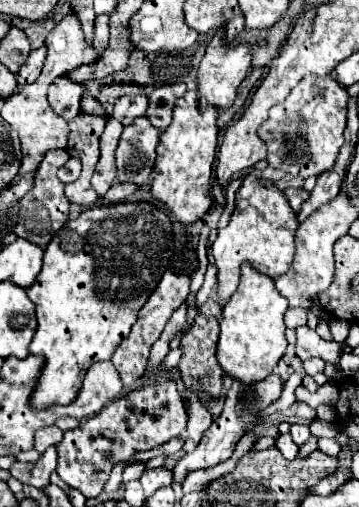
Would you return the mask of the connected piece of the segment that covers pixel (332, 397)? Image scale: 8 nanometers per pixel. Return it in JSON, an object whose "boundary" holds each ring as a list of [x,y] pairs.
{"boundary":[[[325,383],[315,393],[311,393],[303,385],[299,385],[295,389],[295,397],[297,401],[303,401],[313,409],[317,409],[319,405],[329,405],[331,409],[335,409],[339,403],[339,387],[335,383]]]}

